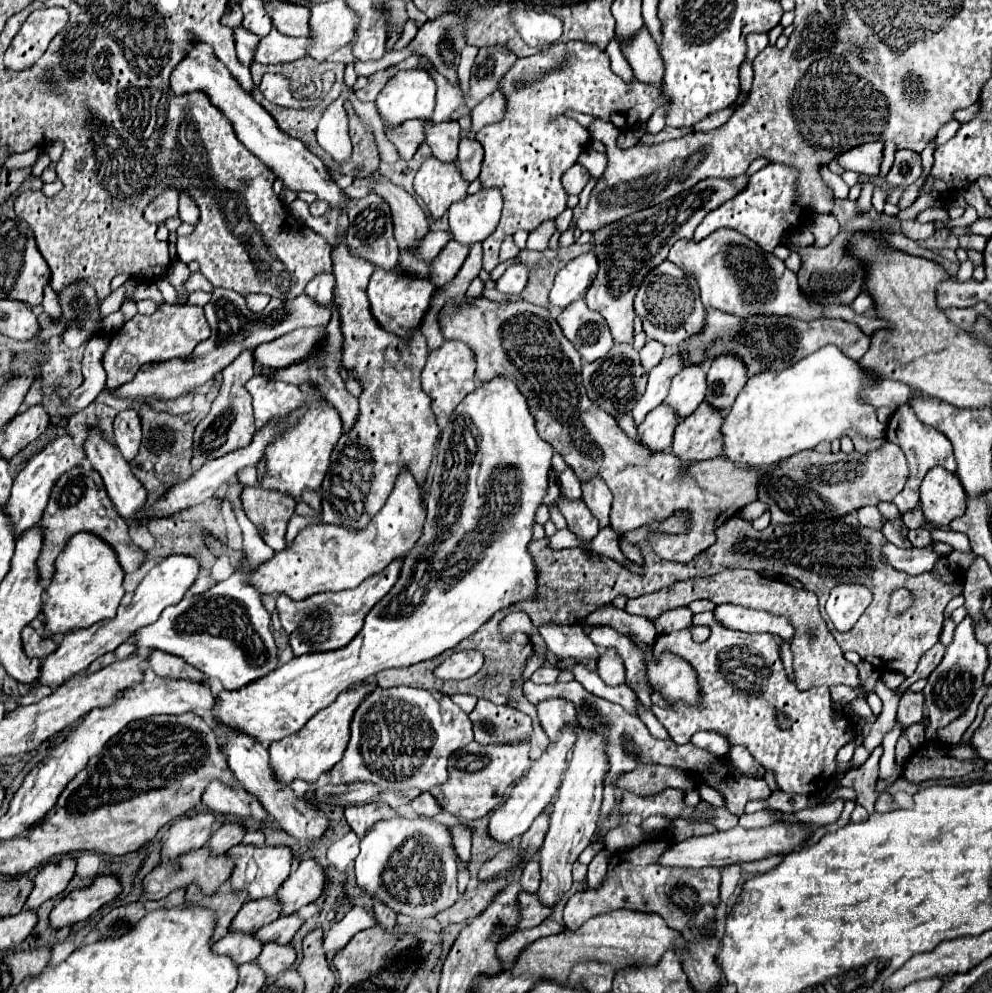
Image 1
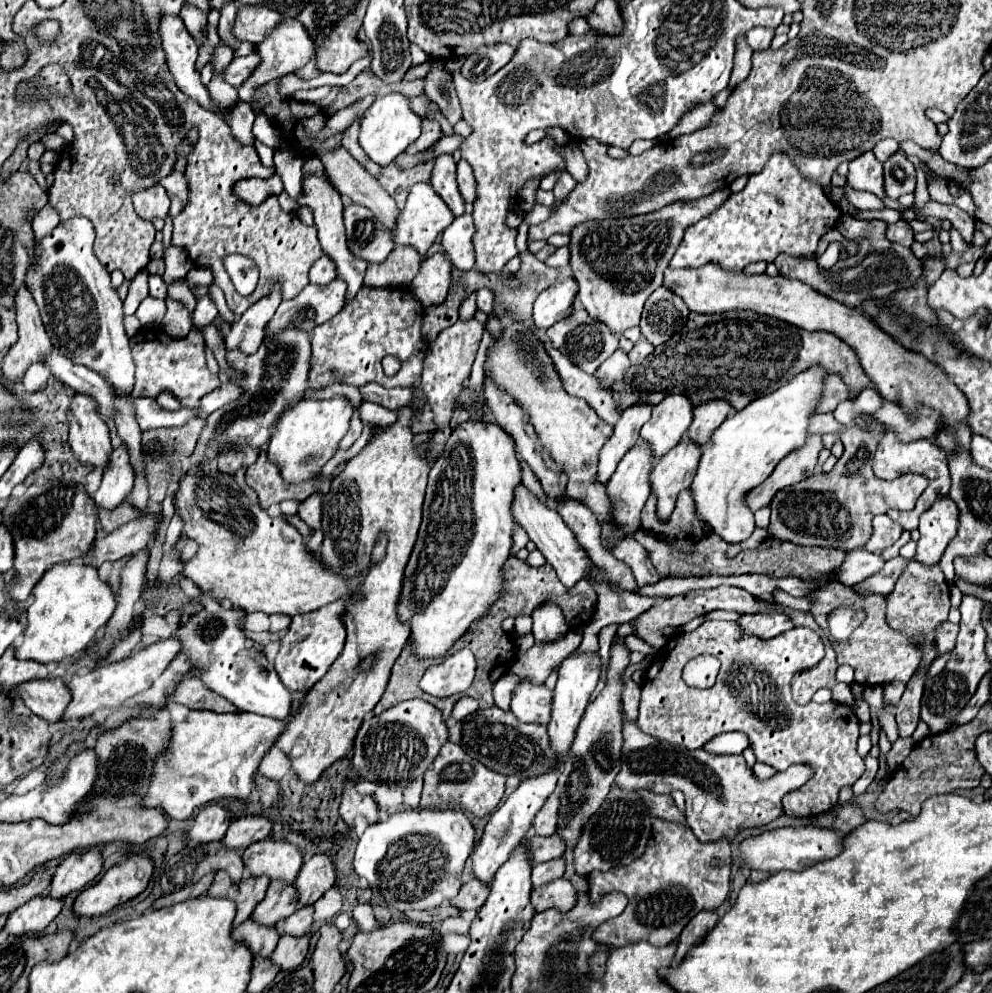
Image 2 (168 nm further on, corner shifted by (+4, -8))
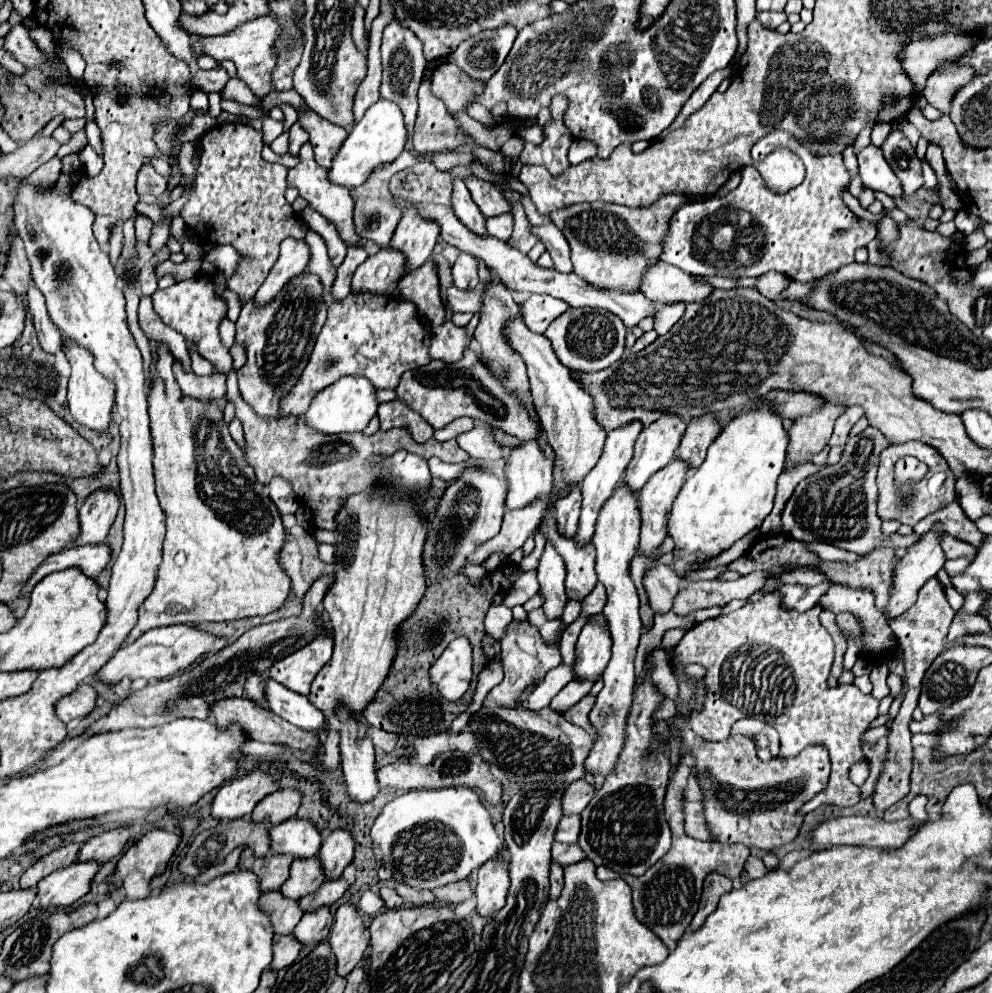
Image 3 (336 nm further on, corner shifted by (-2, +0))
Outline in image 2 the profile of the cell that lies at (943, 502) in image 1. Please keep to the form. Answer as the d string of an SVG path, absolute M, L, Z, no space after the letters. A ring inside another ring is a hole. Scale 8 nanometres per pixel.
M952 499L936 501L926 513L920 515L920 539L914 559L926 567L938 565L946 545L958 531L958 509Z

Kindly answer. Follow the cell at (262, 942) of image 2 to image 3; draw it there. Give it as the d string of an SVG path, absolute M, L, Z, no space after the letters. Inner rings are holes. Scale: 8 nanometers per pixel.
M270 891L260 897L260 909L270 917L274 933L290 935L300 917L304 915L298 907L298 901L286 899L280 895L280 891Z

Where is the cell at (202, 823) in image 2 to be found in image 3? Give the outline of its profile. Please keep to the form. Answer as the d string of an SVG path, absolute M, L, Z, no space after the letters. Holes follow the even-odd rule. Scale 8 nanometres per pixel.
M252 771L248 775L228 781L212 801L212 817L222 819L240 819L250 815L256 803L268 793L276 791L278 785L264 771Z

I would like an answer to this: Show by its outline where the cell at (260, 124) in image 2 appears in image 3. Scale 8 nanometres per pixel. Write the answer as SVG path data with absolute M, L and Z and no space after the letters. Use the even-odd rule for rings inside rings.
M266 15L266 17L258 17L256 21L246 21L244 25L240 25L240 29L236 29L232 33L226 33L220 37L198 39L192 47L194 47L194 53L208 53L216 61L232 59L236 63L238 77L252 89L252 93L256 93L256 97L264 97L274 89L272 71L278 61L276 41L282 37L282 33L284 33L282 25L274 17Z

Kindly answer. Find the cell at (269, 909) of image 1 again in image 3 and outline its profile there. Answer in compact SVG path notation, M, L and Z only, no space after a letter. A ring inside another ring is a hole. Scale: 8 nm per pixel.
M316 857L312 859L294 859L290 865L290 877L280 887L280 893L288 899L302 899L314 893L324 883L324 873Z

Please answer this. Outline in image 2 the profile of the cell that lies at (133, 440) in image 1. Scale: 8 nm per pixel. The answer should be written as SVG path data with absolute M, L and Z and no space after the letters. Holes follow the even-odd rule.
M122 445L120 449L112 451L110 461L106 463L106 469L104 469L102 483L98 491L92 495L92 499L96 501L98 507L112 511L124 501L132 485L134 485L134 471L132 471L132 465L128 463L126 447Z

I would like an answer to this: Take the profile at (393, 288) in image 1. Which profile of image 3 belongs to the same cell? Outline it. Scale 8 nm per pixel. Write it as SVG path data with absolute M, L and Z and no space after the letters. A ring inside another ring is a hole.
M350 293L344 301L334 301L328 307L328 319L316 339L314 351L310 355L310 361L308 361L300 381L296 383L296 389L292 389L288 393L288 397L284 399L284 415L296 415L296 417L302 415L318 391L322 391L324 387L332 385L334 381L338 381L340 377L346 377L346 375L366 377L372 381L372 385L376 389L394 389L404 371L418 369L418 367L430 363L430 359L432 359L428 353L430 337L432 335L428 333L428 327L424 325L422 317L418 315L418 309L412 301L390 297L390 295L376 295L376 293Z

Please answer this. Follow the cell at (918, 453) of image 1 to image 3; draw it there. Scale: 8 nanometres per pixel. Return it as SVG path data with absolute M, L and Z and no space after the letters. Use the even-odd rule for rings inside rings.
M906 441L900 445L890 445L880 453L880 467L878 467L878 489L880 489L880 497L878 497L878 513L880 519L898 519L904 525L916 525L918 521L922 521L926 515L950 505L952 501L956 501L956 491L954 491L954 473L950 471L950 467L946 465L944 457L932 449L932 445L926 445L922 441ZM904 455L912 455L920 461L924 461L928 465L928 475L922 481L922 485L912 493L912 497L900 499L900 497L892 497L892 473L894 473L894 463L904 457Z

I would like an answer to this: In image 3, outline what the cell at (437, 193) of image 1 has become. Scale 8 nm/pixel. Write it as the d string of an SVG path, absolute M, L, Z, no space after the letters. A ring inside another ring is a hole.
M412 205L400 219L400 225L396 227L396 233L392 237L392 245L398 251L404 251L408 257L406 271L418 269L428 261L432 255L432 249L436 245L436 239L440 235L440 225L420 215L422 211Z

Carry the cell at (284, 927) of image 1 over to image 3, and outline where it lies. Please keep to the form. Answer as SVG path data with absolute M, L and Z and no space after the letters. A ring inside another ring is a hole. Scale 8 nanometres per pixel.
M336 879L336 881L326 881L322 883L322 887L312 893L308 899L302 901L302 911L310 913L310 911L318 911L322 907L330 907L334 901L338 901L344 891L348 889L348 883L344 879Z

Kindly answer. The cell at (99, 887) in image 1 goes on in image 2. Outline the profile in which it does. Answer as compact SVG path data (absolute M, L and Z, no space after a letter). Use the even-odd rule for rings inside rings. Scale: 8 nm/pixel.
M132 855L128 857L124 863L116 863L114 867L110 867L102 879L98 883L94 883L92 887L84 889L76 903L74 903L74 915L84 915L84 917L94 917L94 915L104 915L108 913L110 909L114 909L116 905L122 905L124 901L128 899L134 899L136 895L140 895L146 887L148 887L148 881L152 877L152 871L154 871L154 863L152 859L148 857L142 857L142 855Z

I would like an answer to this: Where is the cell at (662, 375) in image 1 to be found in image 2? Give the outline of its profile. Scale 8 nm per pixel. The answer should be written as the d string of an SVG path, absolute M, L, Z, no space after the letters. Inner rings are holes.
M634 405L622 413L618 423L614 425L612 437L606 441L598 455L598 473L594 481L606 483L614 475L624 453L628 453L638 443L638 433L642 425L650 419L650 413L650 405Z

